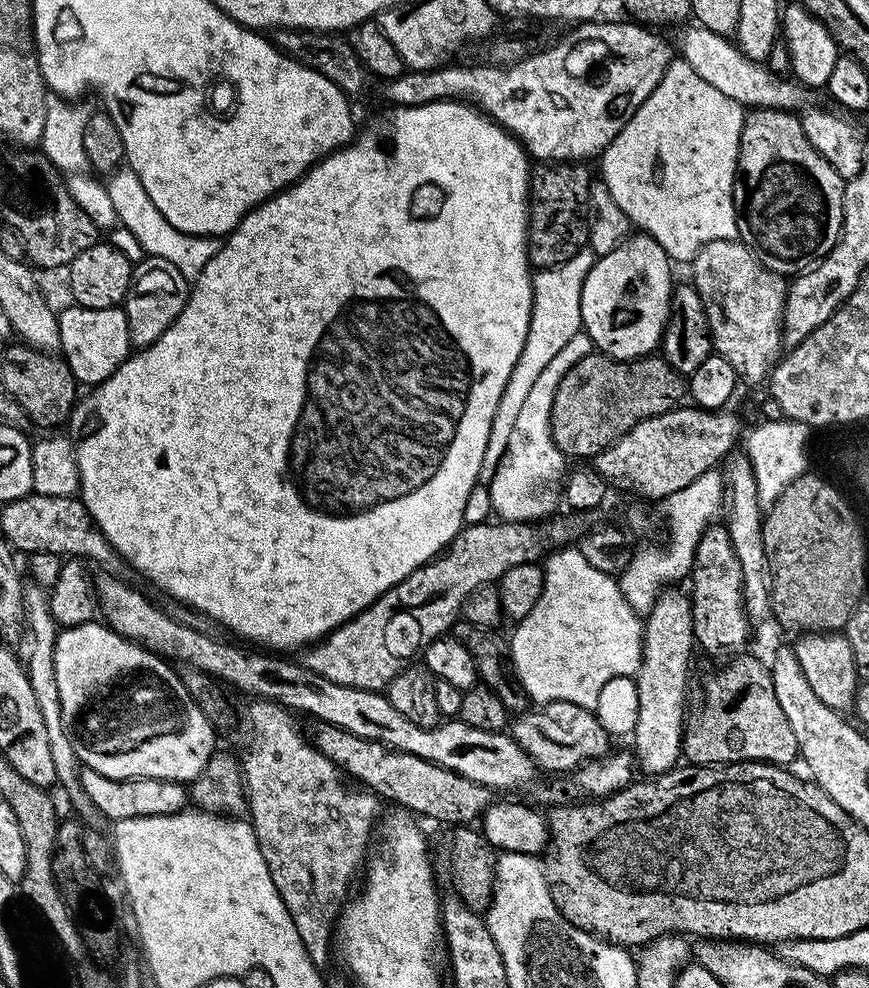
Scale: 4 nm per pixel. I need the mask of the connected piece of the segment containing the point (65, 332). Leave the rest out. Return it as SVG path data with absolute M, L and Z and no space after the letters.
M71 306L60 316L60 348L62 359L68 363L68 369L77 385L95 386L103 384L108 380L110 374L117 366L130 355L130 341L128 339L128 315L125 314L123 307L115 308L82 308Z

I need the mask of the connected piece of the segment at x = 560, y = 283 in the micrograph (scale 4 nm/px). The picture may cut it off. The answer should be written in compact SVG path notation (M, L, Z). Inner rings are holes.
M589 248L580 249L574 258L558 267L546 268L533 275L532 314L526 342L516 363L511 384L533 384L536 386L548 364L579 334L581 322L581 292L586 274L593 267L596 255Z

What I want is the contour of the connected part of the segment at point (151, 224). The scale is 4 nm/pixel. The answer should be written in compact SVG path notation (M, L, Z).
M121 167L111 173L109 180L112 181L107 181L106 187L110 194L110 202L114 202L117 221L122 228L124 224L125 230L145 248L143 251L147 255L166 258L174 262L174 266L178 266L185 274L195 274L202 266L206 266L206 262L210 262L214 251L213 237L187 236L184 232L174 230L174 226L170 226L166 218L162 218L158 206L150 202L150 194L146 194L146 186L142 186L138 174L134 174L131 168Z

